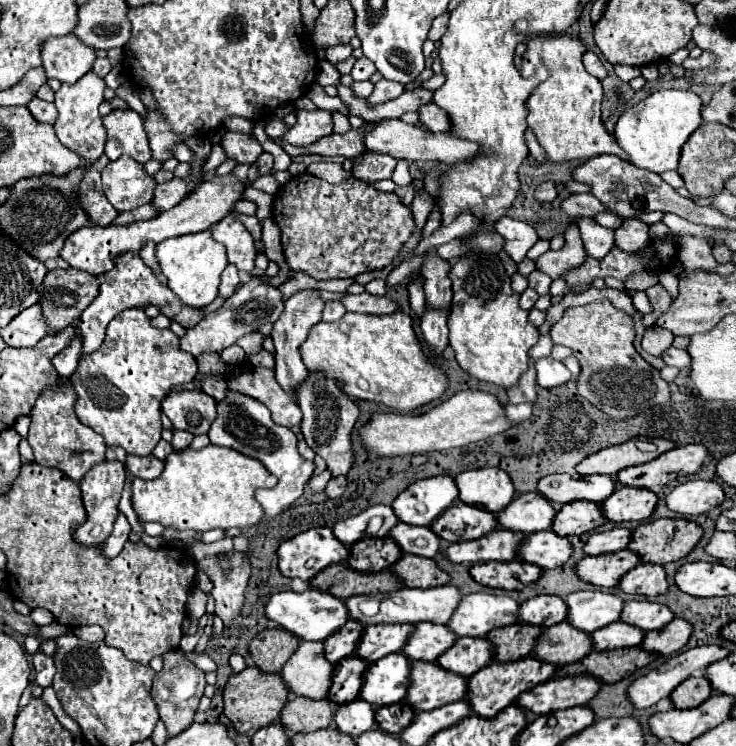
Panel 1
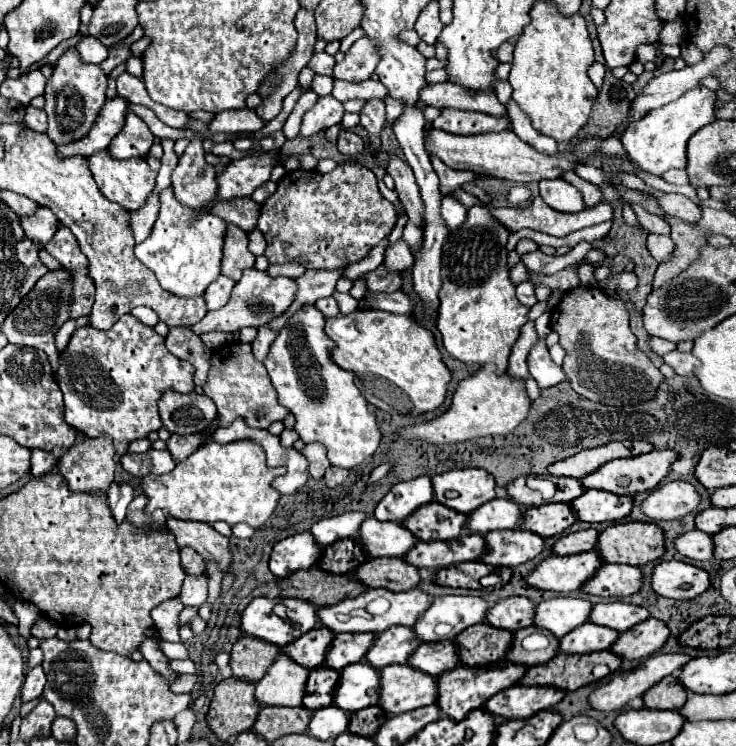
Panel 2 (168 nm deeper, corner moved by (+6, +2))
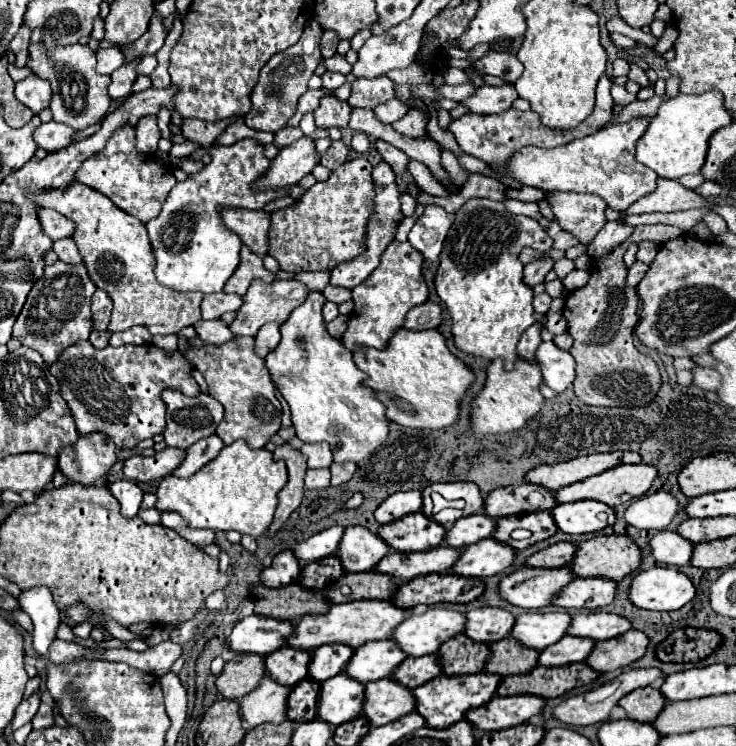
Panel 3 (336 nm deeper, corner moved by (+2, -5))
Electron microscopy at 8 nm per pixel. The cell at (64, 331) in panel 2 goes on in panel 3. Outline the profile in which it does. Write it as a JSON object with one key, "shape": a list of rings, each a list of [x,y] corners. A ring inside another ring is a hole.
{"shape":[[[94,330],[94,332],[91,332],[90,334],[89,341],[95,348],[103,349],[106,347],[106,344],[108,344],[110,336],[112,336],[112,334],[108,334],[108,330],[106,331]]]}

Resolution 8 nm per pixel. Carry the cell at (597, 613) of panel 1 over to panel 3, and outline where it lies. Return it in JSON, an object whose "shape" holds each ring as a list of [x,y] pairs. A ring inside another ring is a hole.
{"shape":[[[526,612],[516,618],[510,636],[526,648],[544,650],[566,634],[568,624],[568,612]]]}

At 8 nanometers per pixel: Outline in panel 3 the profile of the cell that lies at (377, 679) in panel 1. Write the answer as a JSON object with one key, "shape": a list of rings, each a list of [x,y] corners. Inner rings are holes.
{"shape":[[[346,674],[324,680],[320,684],[316,716],[332,726],[354,720],[360,714],[360,704],[364,700],[362,692],[364,686]]]}

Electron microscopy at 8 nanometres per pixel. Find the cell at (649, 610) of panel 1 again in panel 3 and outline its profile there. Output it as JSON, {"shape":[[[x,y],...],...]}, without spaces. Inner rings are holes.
{"shape":[[[580,612],[572,616],[572,622],[566,630],[570,636],[580,638],[592,638],[592,640],[608,640],[612,636],[620,636],[628,632],[632,626],[626,618],[618,614],[606,614],[606,612]]]}

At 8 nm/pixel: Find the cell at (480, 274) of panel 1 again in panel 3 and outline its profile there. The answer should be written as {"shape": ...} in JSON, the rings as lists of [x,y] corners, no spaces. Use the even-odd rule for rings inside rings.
{"shape":[[[472,198],[456,212],[454,224],[444,242],[444,252],[440,254],[440,266],[434,284],[438,296],[448,306],[448,312],[452,316],[452,334],[458,350],[488,360],[504,358],[504,368],[508,370],[514,366],[518,358],[516,344],[522,332],[536,322],[536,314],[532,308],[534,292],[522,280],[524,264],[520,262],[518,254],[522,252],[524,246],[530,246],[540,252],[548,252],[552,250],[552,244],[554,240],[546,234],[546,230],[540,228],[536,220],[508,212],[504,202],[494,202],[488,198]]]}

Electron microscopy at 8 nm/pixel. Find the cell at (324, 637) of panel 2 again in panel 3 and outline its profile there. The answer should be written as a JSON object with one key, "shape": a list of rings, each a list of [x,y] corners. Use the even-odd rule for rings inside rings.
{"shape":[[[280,648],[264,658],[264,668],[272,680],[282,686],[296,686],[308,678],[310,652],[292,652],[292,648]]]}

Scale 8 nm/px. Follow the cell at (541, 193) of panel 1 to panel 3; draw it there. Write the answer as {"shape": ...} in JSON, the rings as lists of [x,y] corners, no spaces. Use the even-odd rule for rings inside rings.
{"shape":[[[550,192],[548,204],[552,206],[562,230],[574,234],[582,244],[590,244],[608,222],[604,214],[608,204],[596,194]]]}

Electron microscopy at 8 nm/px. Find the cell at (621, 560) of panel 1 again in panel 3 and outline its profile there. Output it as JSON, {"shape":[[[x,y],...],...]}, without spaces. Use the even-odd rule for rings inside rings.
{"shape":[[[520,568],[502,578],[498,590],[500,596],[514,606],[544,608],[548,606],[548,600],[552,600],[552,596],[562,588],[562,584],[568,584],[572,578],[572,572],[566,568]]]}

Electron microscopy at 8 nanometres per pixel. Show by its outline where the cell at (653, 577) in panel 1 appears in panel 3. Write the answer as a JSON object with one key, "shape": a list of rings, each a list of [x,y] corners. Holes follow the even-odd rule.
{"shape":[[[576,578],[570,580],[554,598],[552,606],[558,608],[588,608],[596,610],[600,606],[606,606],[616,596],[616,582],[612,580],[584,580]]]}

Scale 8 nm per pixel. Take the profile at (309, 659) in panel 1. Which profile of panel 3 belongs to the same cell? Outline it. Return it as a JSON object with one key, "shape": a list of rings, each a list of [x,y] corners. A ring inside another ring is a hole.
{"shape":[[[264,676],[256,690],[240,698],[238,712],[244,720],[244,730],[252,730],[260,724],[282,724],[286,720],[286,702],[288,702],[288,686],[276,684],[272,678]]]}

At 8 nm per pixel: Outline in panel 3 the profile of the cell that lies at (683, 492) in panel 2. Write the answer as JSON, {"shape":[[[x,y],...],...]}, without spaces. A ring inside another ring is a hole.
{"shape":[[[660,490],[650,496],[636,498],[624,512],[624,520],[630,526],[642,530],[664,530],[676,516],[678,502],[672,494]]]}

